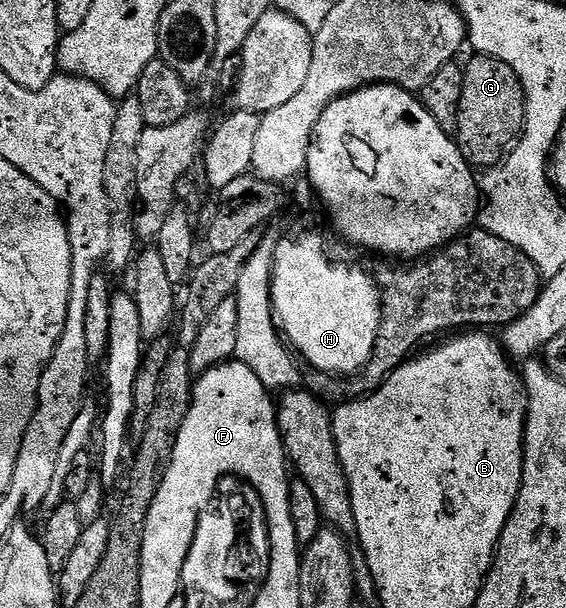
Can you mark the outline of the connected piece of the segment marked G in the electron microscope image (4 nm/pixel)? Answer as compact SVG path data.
M488 54L472 59L471 63L463 66L463 87L453 137L472 168L490 168L503 161L509 147L518 139L523 119L527 117L527 103L523 100L521 84L509 64L500 58L490 58Z

